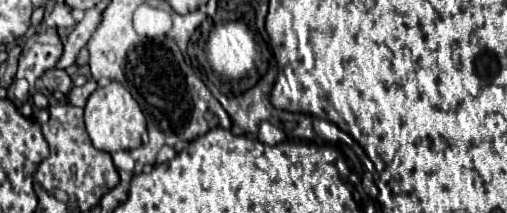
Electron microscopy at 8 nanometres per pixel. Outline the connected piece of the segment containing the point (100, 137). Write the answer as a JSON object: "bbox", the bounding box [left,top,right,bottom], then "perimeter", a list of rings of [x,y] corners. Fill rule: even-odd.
{"bbox":[84,82,146,154],"perimeter":[[[110,82],[104,88],[98,88],[92,92],[84,106],[84,122],[86,132],[92,140],[92,144],[98,150],[104,150],[108,154],[118,150],[132,150],[142,144],[142,134],[146,132],[146,118],[138,106],[138,102],[132,98],[132,94],[118,82]]]}

